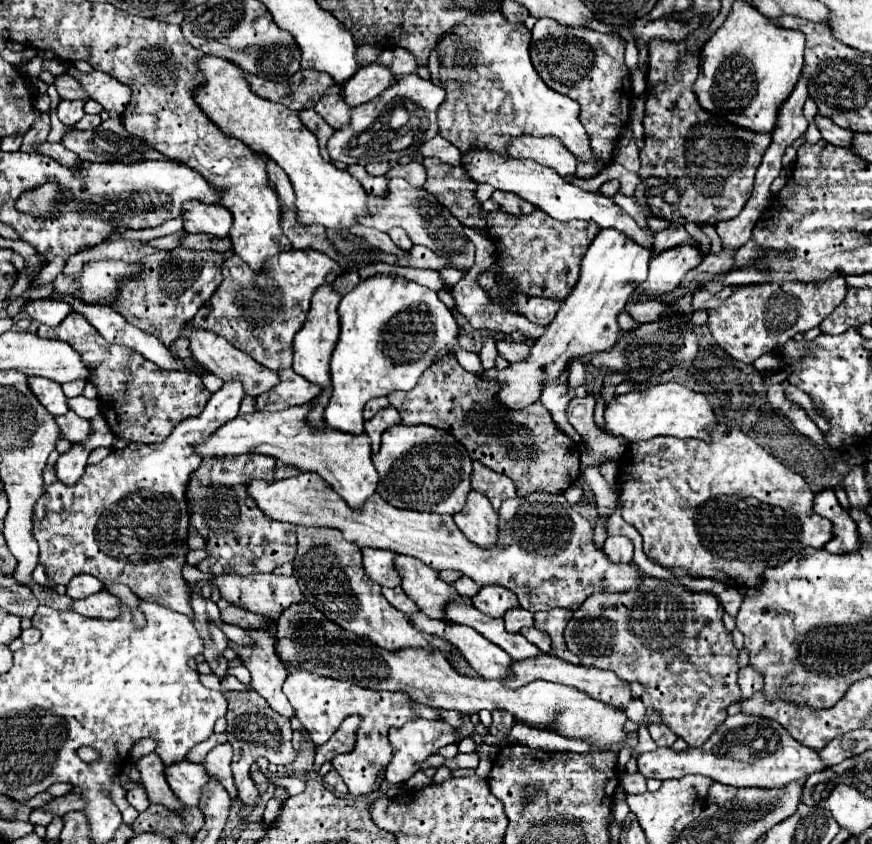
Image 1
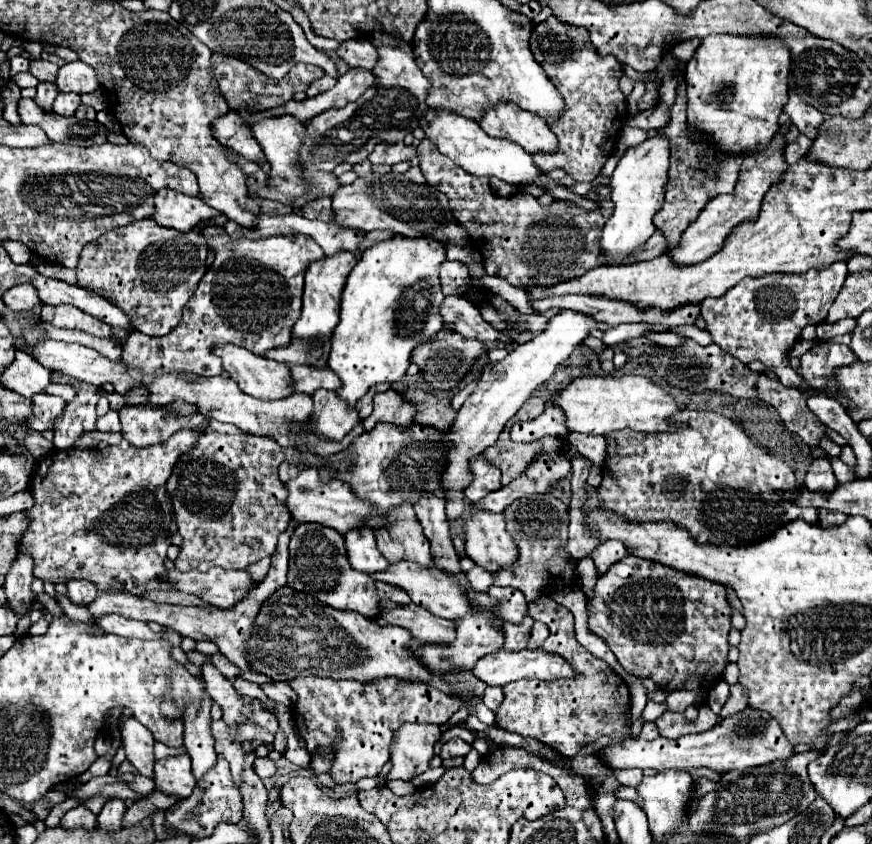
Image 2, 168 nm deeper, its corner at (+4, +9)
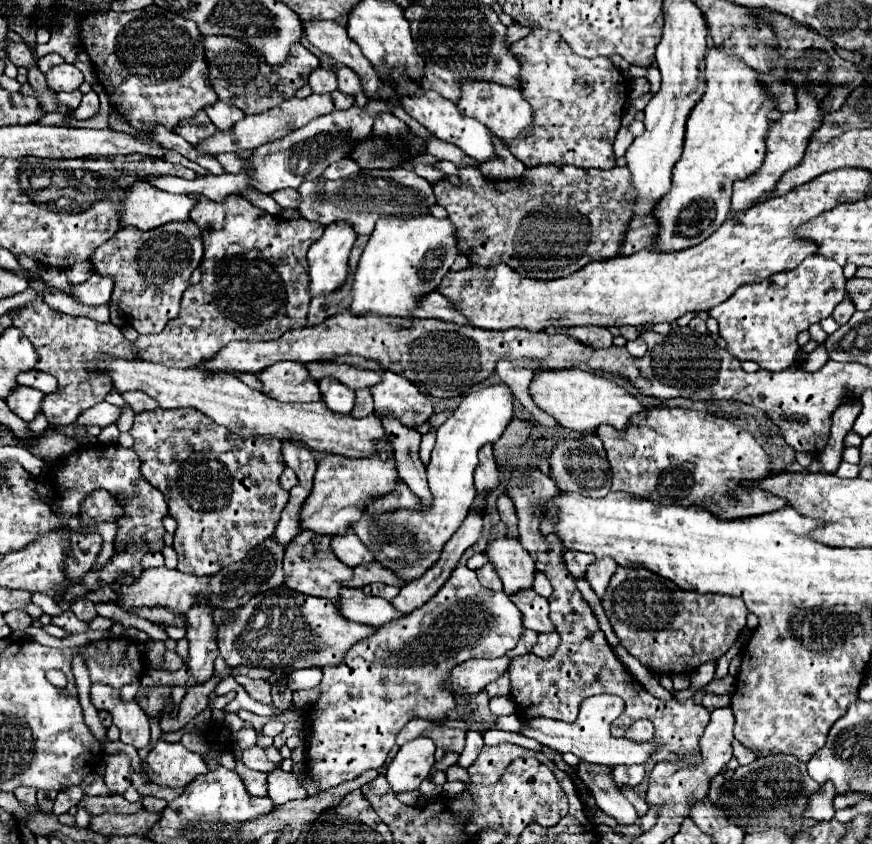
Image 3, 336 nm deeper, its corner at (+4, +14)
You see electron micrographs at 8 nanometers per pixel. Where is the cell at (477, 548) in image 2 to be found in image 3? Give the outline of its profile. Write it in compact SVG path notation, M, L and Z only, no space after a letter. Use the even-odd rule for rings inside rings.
M498 538L490 544L486 556L494 564L500 580L504 582L504 592L514 594L530 590L536 576L536 566L530 554L514 538Z

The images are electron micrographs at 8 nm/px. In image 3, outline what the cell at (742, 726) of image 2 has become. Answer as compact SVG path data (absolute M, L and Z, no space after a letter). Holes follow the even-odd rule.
M598 694L592 698L586 698L580 704L580 714L578 720L568 724L568 722L558 722L558 720L546 720L546 718L534 718L534 720L522 720L520 732L528 738L538 740L542 746L548 746L552 750L558 750L560 754L572 752L578 758L584 758L586 762L594 764L606 764L606 766L618 766L618 764L642 764L646 762L656 746L652 742L636 744L626 738L612 738L610 727L624 711L624 701L612 694Z

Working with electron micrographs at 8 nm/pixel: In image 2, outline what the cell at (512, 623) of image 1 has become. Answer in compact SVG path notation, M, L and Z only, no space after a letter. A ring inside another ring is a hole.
M526 615L522 619L522 625L514 625L514 623L504 621L504 637L506 637L504 647L508 651L520 651L520 649L524 649L526 643L528 643L528 635L530 635L532 623L534 623L534 619L530 615Z

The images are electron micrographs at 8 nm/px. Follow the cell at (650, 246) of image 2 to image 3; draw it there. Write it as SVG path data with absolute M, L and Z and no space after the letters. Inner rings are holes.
M542 164L526 168L520 178L514 180L486 180L478 168L460 168L462 186L456 188L450 182L434 184L436 202L446 208L448 218L456 224L458 250L470 256L476 266L496 266L500 262L514 268L518 274L534 280L554 280L578 272L594 260L608 260L618 256L626 228L633 216L632 204L637 193L631 184L628 168L612 170L584 170L574 166Z

